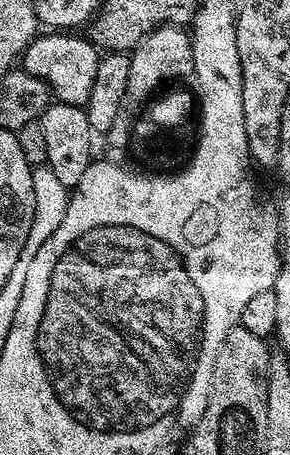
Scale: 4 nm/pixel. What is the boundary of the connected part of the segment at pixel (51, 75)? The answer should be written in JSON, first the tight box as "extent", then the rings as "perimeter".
{"extent":[22,33,101,108],"perimeter":[[[79,33],[43,34],[32,39],[29,46],[23,50],[22,70],[45,81],[58,102],[86,108],[89,93],[93,93],[93,80],[97,77],[97,65],[101,58],[100,48],[96,47],[90,38],[83,36],[82,39]]]}

